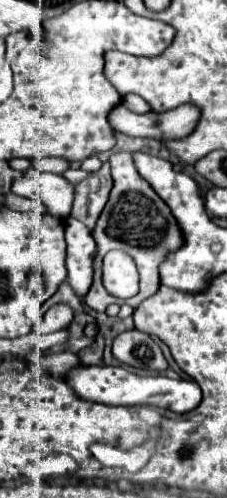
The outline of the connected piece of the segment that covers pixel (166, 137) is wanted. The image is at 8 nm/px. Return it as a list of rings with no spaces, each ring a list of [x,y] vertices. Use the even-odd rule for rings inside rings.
[[[193,103],[179,105],[165,113],[145,113],[137,115],[131,113],[125,105],[119,105],[111,113],[111,125],[125,135],[131,137],[149,137],[155,141],[175,141],[183,139],[193,133],[197,121],[199,121],[199,107],[193,107]]]

